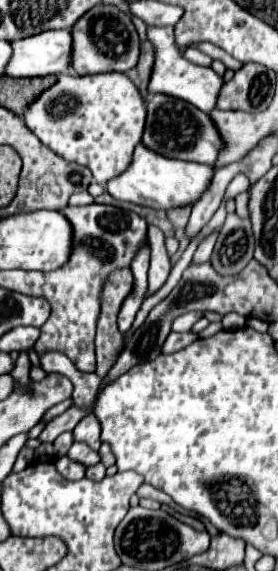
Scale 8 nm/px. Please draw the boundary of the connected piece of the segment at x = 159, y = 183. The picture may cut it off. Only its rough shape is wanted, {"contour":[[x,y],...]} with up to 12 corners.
{"contour":[[137,145],[107,183],[119,201],[169,211],[195,205],[209,165]]}

